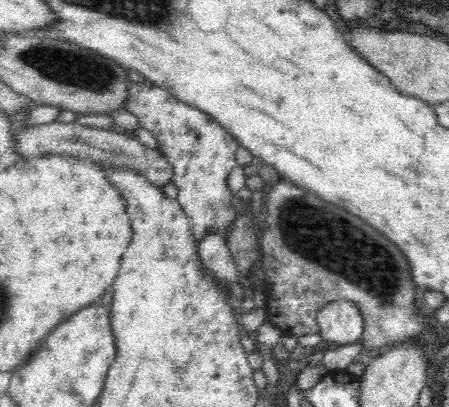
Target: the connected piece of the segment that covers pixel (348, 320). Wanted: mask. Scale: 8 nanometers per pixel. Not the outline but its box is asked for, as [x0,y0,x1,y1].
[317,300,365,345]

